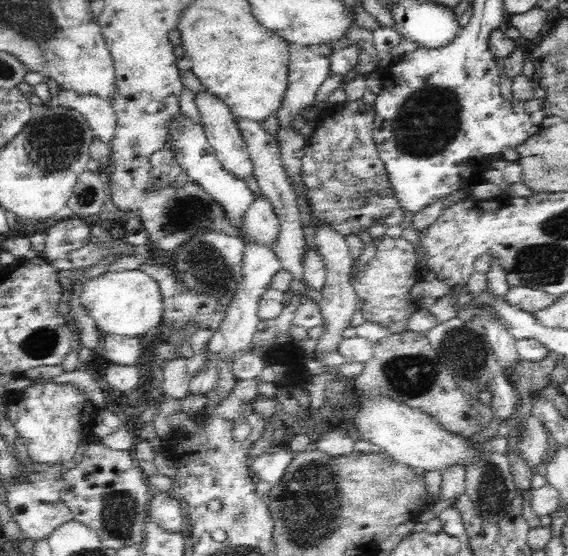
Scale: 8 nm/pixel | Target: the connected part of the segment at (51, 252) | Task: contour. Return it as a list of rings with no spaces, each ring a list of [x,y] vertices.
[[[65,212],[65,217],[59,220],[57,224],[51,224],[45,230],[45,246],[39,256],[47,258],[49,261],[55,259],[69,258],[71,252],[91,244],[91,229],[83,218],[73,218],[72,215]]]

